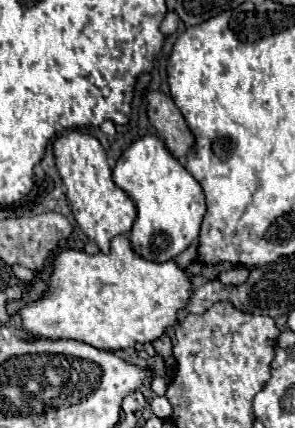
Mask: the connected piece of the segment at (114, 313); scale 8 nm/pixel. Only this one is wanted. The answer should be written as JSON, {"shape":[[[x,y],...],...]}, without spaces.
{"shape":[[[116,236],[112,240],[110,254],[86,254],[80,250],[64,250],[54,260],[50,290],[42,300],[28,304],[20,310],[24,330],[32,336],[46,338],[72,338],[86,342],[100,350],[126,350],[136,342],[154,342],[158,340],[170,326],[176,324],[176,312],[188,304],[192,296],[192,280],[186,270],[178,266],[176,260],[168,262],[152,262],[138,256],[130,244],[128,236]]]}

